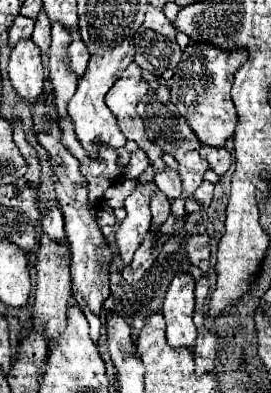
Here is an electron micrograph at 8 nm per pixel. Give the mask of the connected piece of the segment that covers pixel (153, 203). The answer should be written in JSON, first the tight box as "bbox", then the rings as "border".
{"bbox":[150,191,170,231],"border":[[[158,191],[152,199],[150,199],[150,209],[152,209],[152,231],[158,231],[158,225],[166,221],[166,217],[170,215],[170,201],[166,201],[166,195],[162,191]]]}

